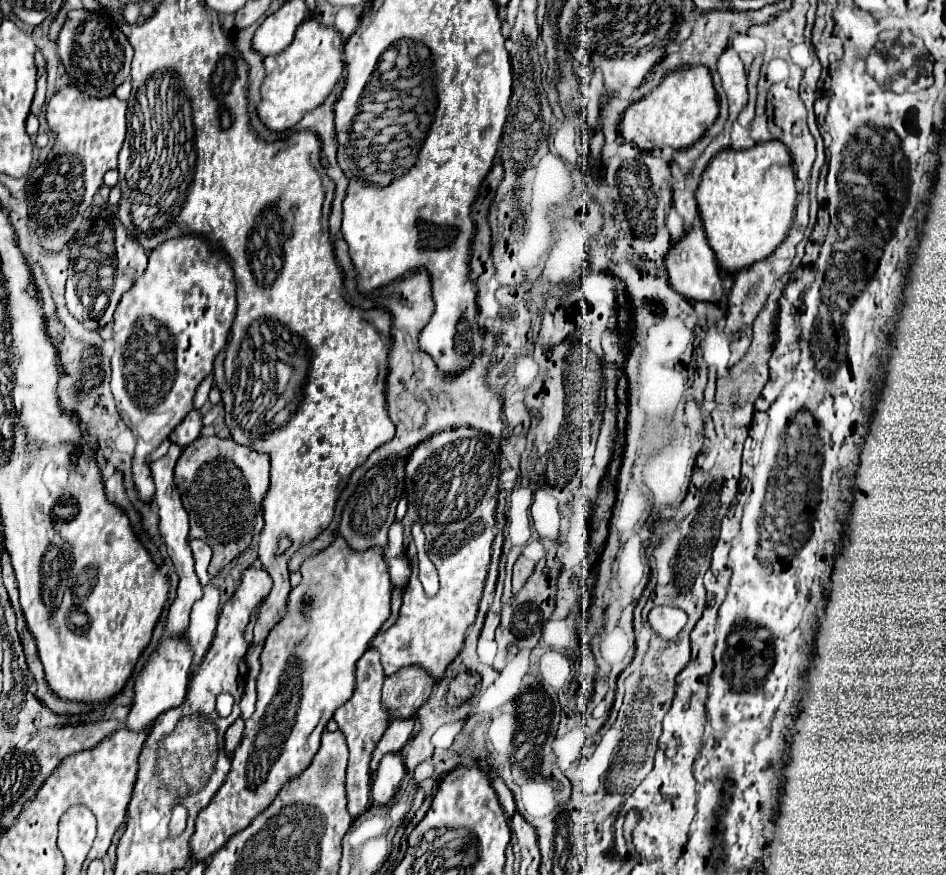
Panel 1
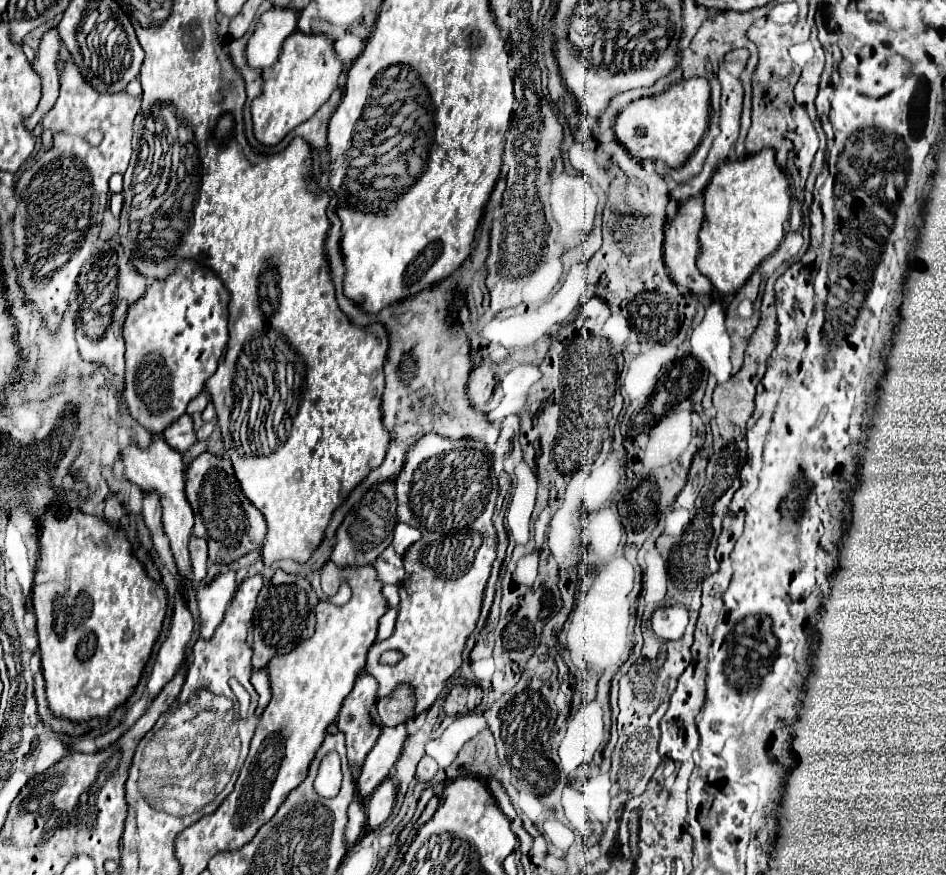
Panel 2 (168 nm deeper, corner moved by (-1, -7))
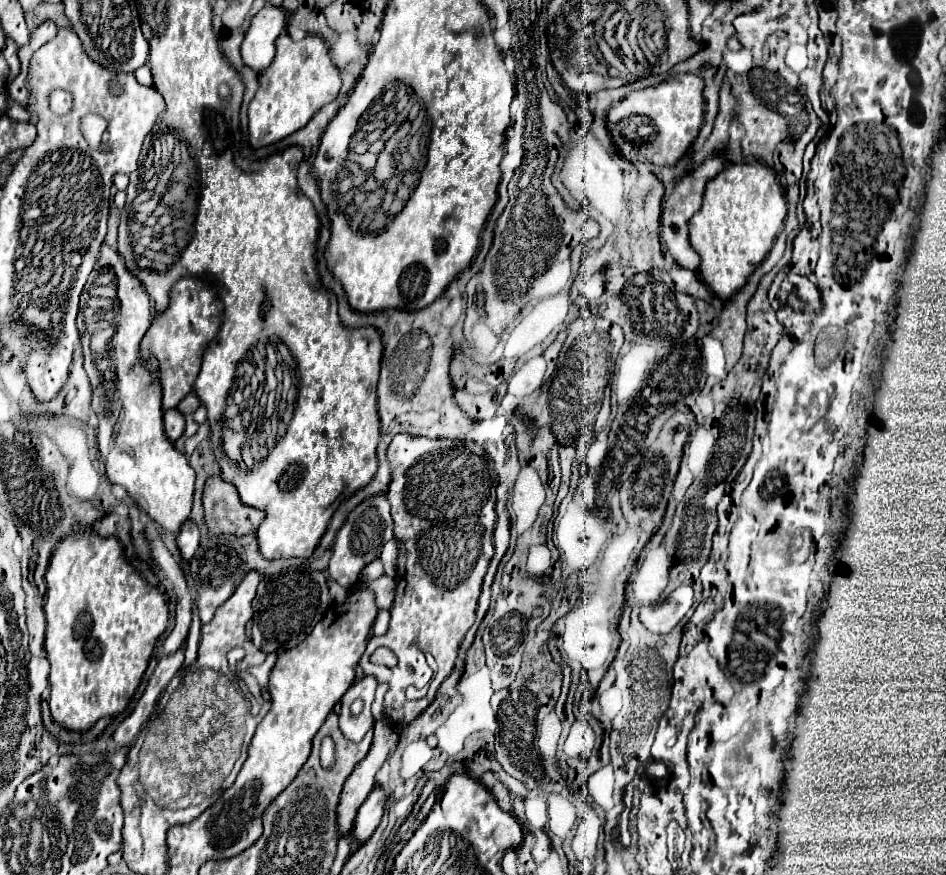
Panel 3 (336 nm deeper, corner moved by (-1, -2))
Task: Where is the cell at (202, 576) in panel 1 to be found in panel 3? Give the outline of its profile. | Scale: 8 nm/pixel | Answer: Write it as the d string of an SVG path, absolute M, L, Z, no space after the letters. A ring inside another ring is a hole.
M187 520L187 522L183 524L183 528L181 528L179 534L177 534L177 546L179 546L179 550L181 550L181 556L183 556L187 562L195 556L195 552L197 552L197 548L199 548L199 528L197 528L195 522Z

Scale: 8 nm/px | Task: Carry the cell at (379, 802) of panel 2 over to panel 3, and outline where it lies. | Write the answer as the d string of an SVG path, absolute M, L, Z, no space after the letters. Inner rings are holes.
M377 786L373 788L373 792L369 794L369 798L363 802L363 806L359 808L357 812L357 818L355 818L355 824L353 824L353 838L357 842L365 842L373 832L375 828L379 826L381 822L381 816L383 816L383 810L385 810L385 802L387 802L387 792Z

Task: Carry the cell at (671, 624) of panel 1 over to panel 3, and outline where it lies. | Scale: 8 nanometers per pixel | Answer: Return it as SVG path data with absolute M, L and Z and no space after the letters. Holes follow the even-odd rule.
M679 586L663 602L641 608L641 622L655 634L669 634L693 606L693 588Z

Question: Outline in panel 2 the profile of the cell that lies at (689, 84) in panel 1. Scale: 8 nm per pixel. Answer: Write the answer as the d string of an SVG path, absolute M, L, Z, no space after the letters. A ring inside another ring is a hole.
M697 77L679 81L659 95L631 101L615 119L615 137L629 155L637 159L663 161L677 169L695 151L709 125L709 93L709 81Z

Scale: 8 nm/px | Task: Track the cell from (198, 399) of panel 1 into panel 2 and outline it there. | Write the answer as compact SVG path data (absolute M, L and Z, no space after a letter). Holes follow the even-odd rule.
M201 391L187 407L187 415L193 415L193 413L201 413L205 409L205 405L209 403L209 395L205 391Z

